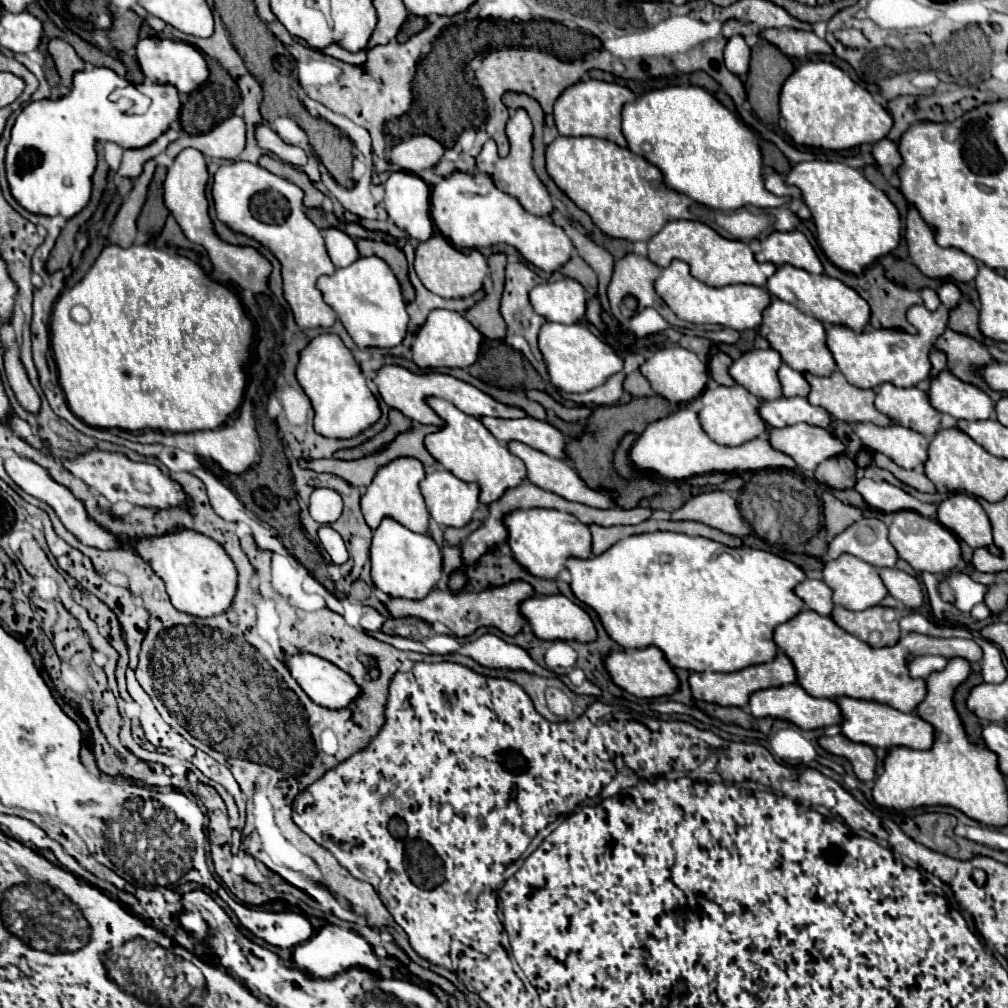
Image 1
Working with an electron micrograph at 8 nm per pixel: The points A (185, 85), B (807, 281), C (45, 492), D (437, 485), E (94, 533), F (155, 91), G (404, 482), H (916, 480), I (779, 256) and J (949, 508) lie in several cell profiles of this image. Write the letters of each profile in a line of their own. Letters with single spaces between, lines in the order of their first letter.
A
B
C E
D
F
G
H
I
J

